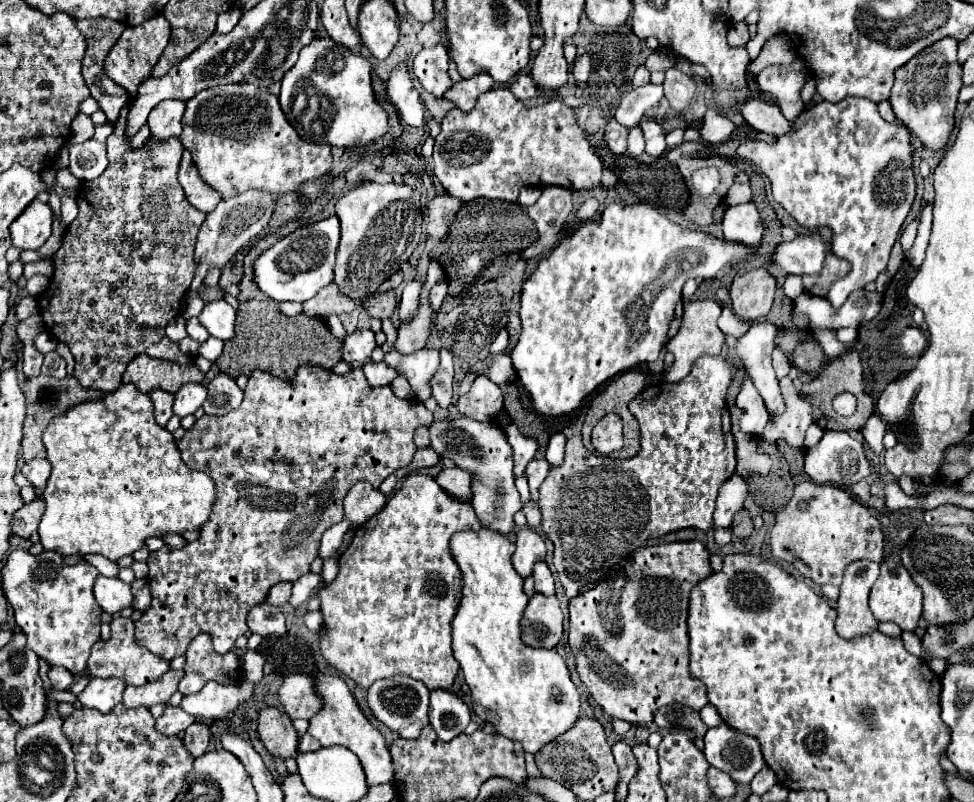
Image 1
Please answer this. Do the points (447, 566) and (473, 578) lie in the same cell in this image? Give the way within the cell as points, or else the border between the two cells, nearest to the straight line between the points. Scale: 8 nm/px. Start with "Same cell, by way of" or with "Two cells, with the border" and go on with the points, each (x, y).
Two cells, with the border (455, 656), (452, 650), (452, 620), (456, 617), (462, 601), (463, 576), (450, 548), (450, 540), (458, 532), (466, 530), (479, 532), (483, 527)

